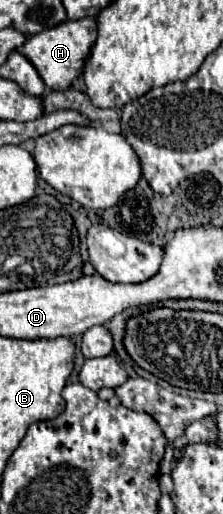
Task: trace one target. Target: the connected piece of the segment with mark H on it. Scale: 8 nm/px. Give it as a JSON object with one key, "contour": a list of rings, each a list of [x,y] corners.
{"contour":[[[79,18],[79,20],[65,20],[53,28],[47,28],[39,34],[27,36],[25,44],[17,48],[39,72],[41,80],[49,90],[65,90],[79,78],[81,68],[85,64],[85,56],[89,56],[89,48],[97,38],[97,22],[95,18]]]}

